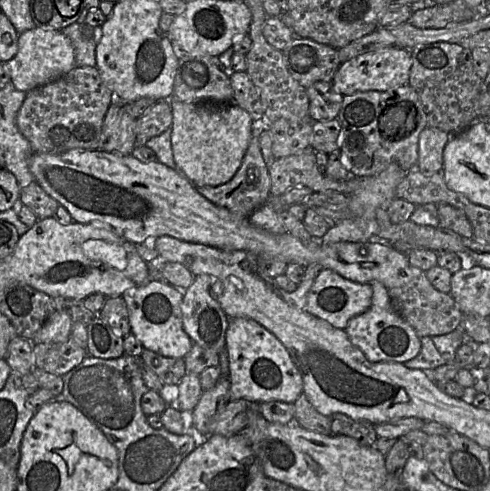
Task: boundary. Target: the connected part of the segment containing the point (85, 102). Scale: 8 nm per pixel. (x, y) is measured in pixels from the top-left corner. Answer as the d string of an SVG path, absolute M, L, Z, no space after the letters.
M75 67L68 74L28 91L17 113L16 124L34 153L100 150L103 120L109 106L115 101L119 102L96 67Z

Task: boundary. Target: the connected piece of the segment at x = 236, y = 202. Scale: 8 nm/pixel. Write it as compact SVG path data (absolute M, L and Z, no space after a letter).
M266 120L253 121L252 137L241 166L234 177L219 186L198 186L198 192L213 204L228 209L242 217L248 217L253 211L267 203L270 197L271 178L260 147L260 135L269 129Z

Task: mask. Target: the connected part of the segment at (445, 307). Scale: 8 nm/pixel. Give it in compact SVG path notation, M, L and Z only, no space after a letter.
M409 265L397 278L387 280L385 287L395 311L414 328L420 338L442 335L461 328L464 315L454 299L449 293L437 290L420 268Z

